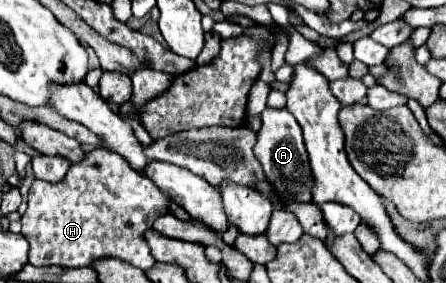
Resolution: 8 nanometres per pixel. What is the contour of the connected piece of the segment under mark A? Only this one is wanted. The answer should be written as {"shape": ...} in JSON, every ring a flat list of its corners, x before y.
{"shape":[[265,108,261,122,263,124,257,132,257,144,253,152,263,166,265,178,275,186,285,202,311,200,311,168,307,166,307,152,299,122,287,108]]}

